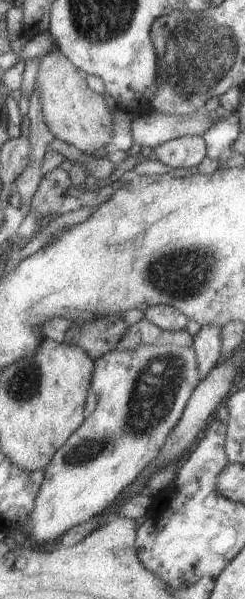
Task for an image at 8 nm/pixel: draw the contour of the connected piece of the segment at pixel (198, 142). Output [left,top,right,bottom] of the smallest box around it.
[148,136,207,169]

